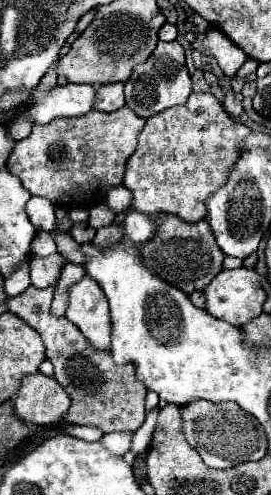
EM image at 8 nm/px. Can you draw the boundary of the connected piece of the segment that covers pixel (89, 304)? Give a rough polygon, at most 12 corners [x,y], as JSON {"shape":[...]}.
{"shape":[[90,276],[70,288],[66,318],[110,348],[108,300]]}

